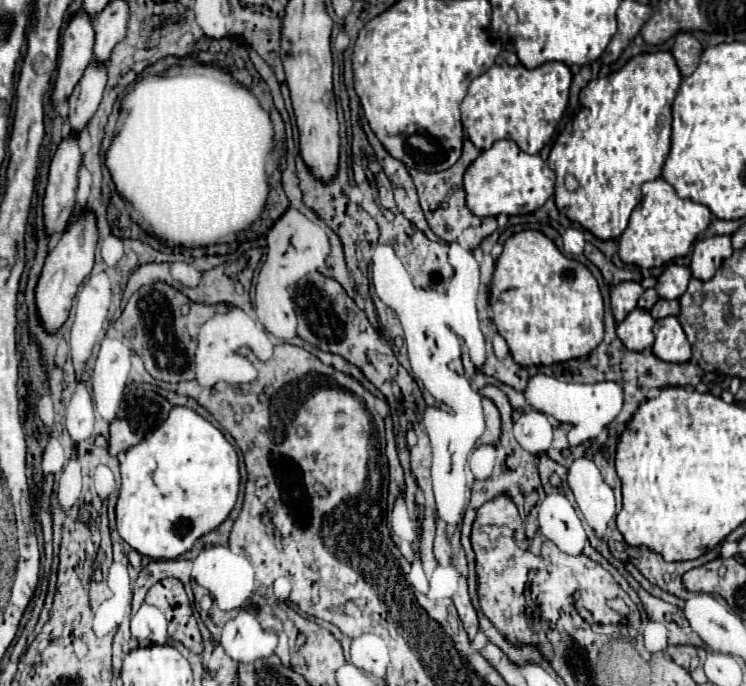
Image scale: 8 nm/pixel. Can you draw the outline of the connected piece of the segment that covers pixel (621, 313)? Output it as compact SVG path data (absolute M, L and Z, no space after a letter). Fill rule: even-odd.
M634 281L618 283L618 285L612 289L610 305L612 305L614 319L616 319L618 323L636 307L636 301L640 299L642 293L644 293L644 289L640 287L640 283L634 283Z

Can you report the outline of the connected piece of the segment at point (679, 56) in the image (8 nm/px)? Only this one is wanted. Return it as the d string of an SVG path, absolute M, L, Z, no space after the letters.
M678 33L676 41L674 41L674 47L672 47L672 55L676 59L676 65L682 73L682 77L688 77L688 75L692 75L692 71L700 63L702 45L690 33Z

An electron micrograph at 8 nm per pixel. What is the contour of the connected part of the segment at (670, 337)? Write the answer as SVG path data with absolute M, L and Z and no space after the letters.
M676 317L658 319L654 325L654 355L668 363L686 363L690 361L690 343L684 335L682 325Z

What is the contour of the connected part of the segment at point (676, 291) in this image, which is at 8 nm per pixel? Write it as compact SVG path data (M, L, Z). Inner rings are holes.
M668 265L664 269L664 273L658 277L656 283L656 291L662 299L680 299L680 295L684 295L688 281L690 281L692 273L688 267L682 265Z

